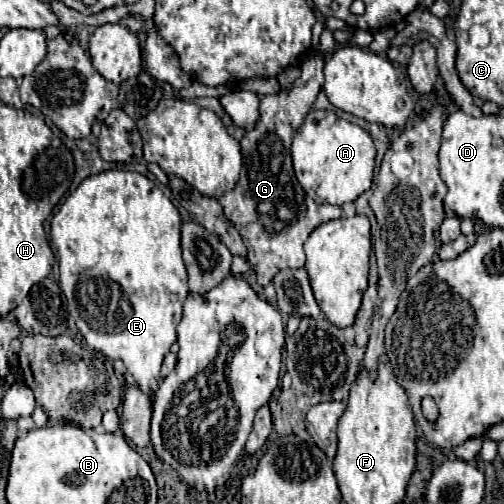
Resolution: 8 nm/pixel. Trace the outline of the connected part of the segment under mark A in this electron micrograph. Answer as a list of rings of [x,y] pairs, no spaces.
[[[309,111],[303,127],[295,133],[291,157],[297,181],[315,203],[343,205],[371,189],[375,169],[373,139],[365,129],[337,117],[333,111]]]

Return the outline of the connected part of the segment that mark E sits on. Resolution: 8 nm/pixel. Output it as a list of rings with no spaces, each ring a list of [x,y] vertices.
[[[126,169],[103,171],[103,173],[87,177],[65,199],[65,203],[59,207],[59,211],[55,213],[55,217],[51,221],[51,241],[53,241],[55,249],[57,249],[57,259],[59,259],[59,273],[61,273],[59,275],[59,285],[61,285],[63,293],[65,293],[65,297],[67,297],[67,309],[69,309],[71,317],[75,319],[77,329],[81,331],[81,335],[85,337],[85,341],[87,341],[87,345],[91,349],[101,351],[111,361],[121,359],[125,363],[127,371],[133,375],[135,385],[143,393],[147,393],[151,397],[151,405],[153,405],[155,391],[161,385],[159,369],[161,369],[163,357],[169,353],[169,347],[177,339],[175,327],[179,325],[179,321],[183,317],[183,303],[185,303],[185,299],[189,295],[189,289],[187,289],[187,271],[185,271],[185,265],[183,265],[183,259],[181,259],[181,219],[179,219],[179,211],[175,209],[175,205],[163,194],[163,191],[153,181],[149,181],[145,175]]]

